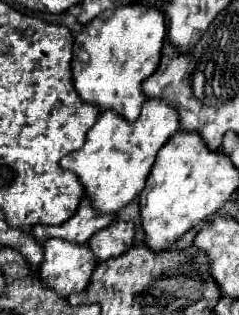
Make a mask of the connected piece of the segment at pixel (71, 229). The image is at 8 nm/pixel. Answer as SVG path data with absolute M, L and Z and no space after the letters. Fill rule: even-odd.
M83 197L77 213L57 225L57 227L45 227L45 225L35 225L33 227L33 237L37 241L43 241L45 237L51 239L51 237L59 237L59 239L65 239L65 241L71 241L71 243L87 243L97 231L105 229L111 221L113 221L115 215L105 215L105 213L97 213L91 205L91 201L87 197ZM47 231L47 233L45 233Z

